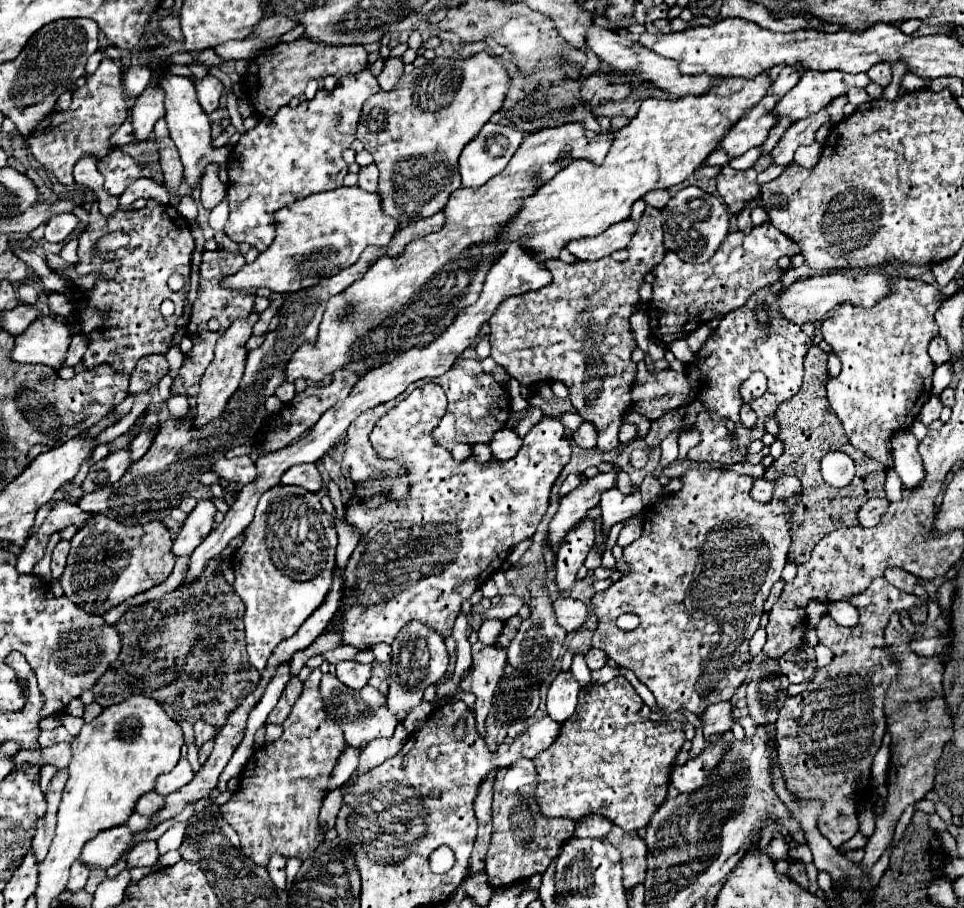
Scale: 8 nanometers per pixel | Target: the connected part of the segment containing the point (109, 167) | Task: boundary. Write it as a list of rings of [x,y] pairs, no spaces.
[[[120,149],[108,153],[98,161],[98,171],[104,175],[104,191],[110,195],[122,195],[124,189],[140,179],[140,177],[152,177],[156,183],[162,183],[162,171],[160,167],[156,171],[152,169],[140,169],[134,159]]]

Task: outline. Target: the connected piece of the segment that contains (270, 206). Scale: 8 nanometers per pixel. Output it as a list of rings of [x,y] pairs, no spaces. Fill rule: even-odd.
[[[366,69],[358,75],[348,75],[340,81],[332,93],[326,89],[318,89],[312,101],[302,101],[298,107],[284,105],[272,119],[260,119],[260,123],[240,135],[240,141],[230,149],[228,157],[228,203],[230,203],[230,217],[226,223],[224,233],[236,243],[250,243],[258,251],[264,251],[274,239],[274,219],[272,213],[292,201],[304,199],[312,193],[330,191],[342,187],[342,179],[348,173],[348,165],[342,159],[344,149],[356,139],[356,127],[360,119],[360,111],[364,101],[378,93],[380,85],[376,77]]]

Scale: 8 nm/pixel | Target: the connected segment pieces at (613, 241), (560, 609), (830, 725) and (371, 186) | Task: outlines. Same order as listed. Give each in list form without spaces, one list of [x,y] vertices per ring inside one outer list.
[[[620,221],[608,227],[604,233],[596,237],[584,237],[584,239],[574,239],[572,243],[566,243],[566,249],[580,261],[598,261],[602,257],[608,257],[616,249],[624,249],[632,235],[636,233],[636,223],[634,221]]]
[[[560,597],[554,601],[554,615],[556,615],[556,621],[560,623],[560,627],[564,627],[566,631],[574,631],[574,629],[580,629],[580,625],[586,621],[590,611],[584,603],[580,603],[576,599]]]
[[[884,577],[874,579],[866,591],[850,599],[852,605],[856,605],[860,613],[860,621],[854,627],[840,627],[834,623],[828,615],[820,621],[816,627],[820,643],[826,647],[852,647],[856,651],[846,651],[842,657],[832,661],[828,667],[816,673],[816,677],[810,681],[810,685],[800,693],[794,695],[794,701],[788,701],[788,709],[784,711],[784,719],[776,723],[776,741],[780,751],[780,769],[784,775],[784,781],[792,793],[804,799],[822,799],[824,811],[818,817],[818,829],[832,845],[842,845],[852,835],[858,833],[858,801],[860,801],[860,787],[862,783],[868,785],[870,781],[870,769],[876,751],[880,749],[882,735],[886,731],[886,719],[884,719],[884,695],[896,679],[900,671],[900,661],[896,655],[892,655],[892,647],[884,641],[884,629],[888,625],[890,615],[894,609],[906,609],[912,611],[918,605],[918,597],[914,593],[904,593],[896,587],[892,587]]]
[[[366,165],[366,167],[360,167],[360,173],[358,173],[360,181],[358,181],[358,187],[364,189],[364,191],[370,191],[374,193],[376,191],[376,183],[378,183],[378,169],[376,165]]]

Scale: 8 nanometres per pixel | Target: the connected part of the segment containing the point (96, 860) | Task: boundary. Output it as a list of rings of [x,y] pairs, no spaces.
[[[124,825],[100,831],[100,835],[96,835],[84,845],[84,851],[80,853],[78,859],[90,869],[92,867],[108,869],[126,851],[126,847],[130,847],[130,841],[132,833]]]

